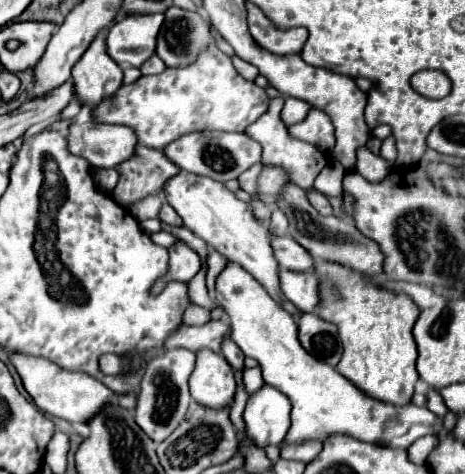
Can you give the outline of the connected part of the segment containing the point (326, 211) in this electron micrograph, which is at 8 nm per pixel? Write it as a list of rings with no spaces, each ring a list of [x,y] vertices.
[[[309,189],[309,191],[307,191],[307,199],[309,199],[309,203],[311,203],[321,215],[331,215],[331,213],[333,213],[333,207],[329,205],[329,199],[327,199],[325,195],[321,195],[319,191]]]

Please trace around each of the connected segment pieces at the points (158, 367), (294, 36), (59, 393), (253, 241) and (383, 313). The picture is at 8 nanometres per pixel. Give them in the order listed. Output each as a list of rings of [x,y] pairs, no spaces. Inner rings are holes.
[[[187,349],[163,351],[163,355],[157,355],[145,365],[145,373],[141,377],[141,391],[137,395],[135,421],[155,443],[167,439],[183,421],[185,411],[191,403],[187,381],[189,375],[193,373],[193,367],[195,367],[195,353]]]
[[[253,3],[247,5],[249,11],[249,31],[253,33],[253,39],[265,47],[267,51],[275,55],[289,55],[289,53],[301,53],[305,41],[307,41],[307,29],[305,27],[291,27],[291,29],[279,29],[275,23],[267,19],[267,15],[255,7]]]
[[[9,353],[9,359],[23,381],[25,391],[33,397],[35,405],[41,411],[61,417],[65,421],[85,423],[95,413],[99,413],[103,409],[103,403],[107,403],[107,399],[111,399],[111,395],[113,395],[103,383],[99,383],[91,375],[81,373],[81,371],[61,369],[59,365],[51,363],[49,359],[27,355],[27,353]]]
[[[179,171],[179,175],[173,175],[167,181],[167,187],[163,189],[163,193],[165,193],[167,203],[183,219],[185,227],[189,227],[207,245],[211,245],[213,249],[223,253],[229,261],[239,263],[249,275],[253,275],[263,285],[263,289],[271,295],[271,299],[275,299],[285,311],[289,311],[293,317],[301,315],[301,311],[283,297],[283,291],[279,287],[279,277],[277,277],[279,265],[277,265],[277,261],[273,257],[273,249],[269,245],[271,231],[253,217],[249,203],[239,201],[235,197],[235,193],[231,193],[223,183],[201,177],[201,175],[191,175],[187,171]]]
[[[315,261],[315,275],[319,279],[317,315],[335,323],[343,341],[343,359],[337,371],[379,401],[409,403],[419,379],[415,369],[417,347],[411,333],[421,313],[417,303],[405,293],[393,293],[373,279],[355,275],[351,267],[339,267],[339,263]]]

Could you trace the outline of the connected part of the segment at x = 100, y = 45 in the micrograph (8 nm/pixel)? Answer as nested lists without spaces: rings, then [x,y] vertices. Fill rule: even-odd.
[[[101,29],[91,41],[89,49],[73,67],[75,97],[89,109],[97,107],[105,97],[115,93],[123,83],[121,67],[107,55],[107,37],[109,29]]]

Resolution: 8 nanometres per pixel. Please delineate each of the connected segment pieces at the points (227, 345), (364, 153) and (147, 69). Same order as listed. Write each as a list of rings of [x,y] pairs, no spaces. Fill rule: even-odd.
[[[225,335],[223,343],[221,343],[221,355],[229,361],[229,365],[237,371],[237,369],[243,369],[243,351],[239,351],[239,347],[235,347],[235,343],[231,341],[229,335]]]
[[[365,145],[357,149],[357,167],[355,169],[365,179],[369,179],[369,181],[381,181],[383,175],[389,173],[389,167],[391,167],[389,161],[385,161],[381,155],[371,153]]]
[[[153,55],[147,63],[141,65],[141,73],[143,73],[143,75],[159,75],[159,73],[163,73],[165,69],[167,69],[167,65],[165,65],[157,55]]]

